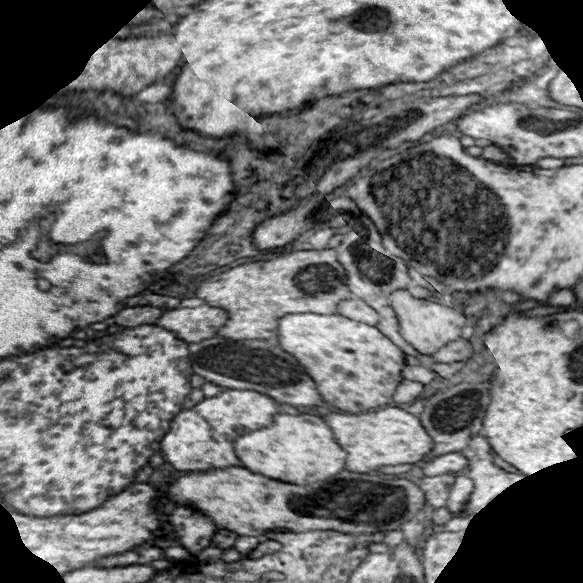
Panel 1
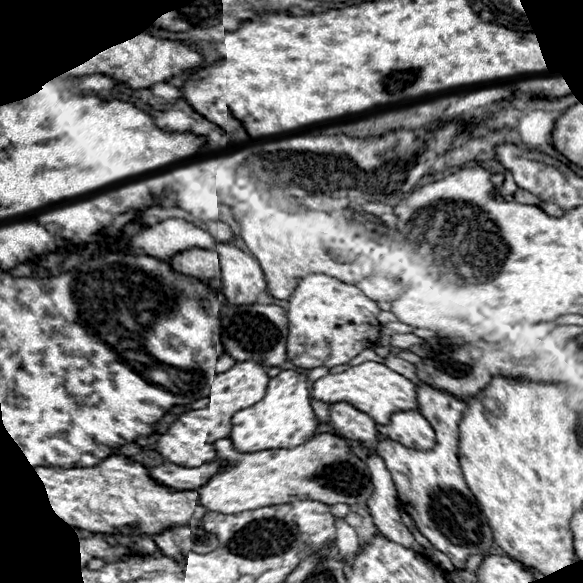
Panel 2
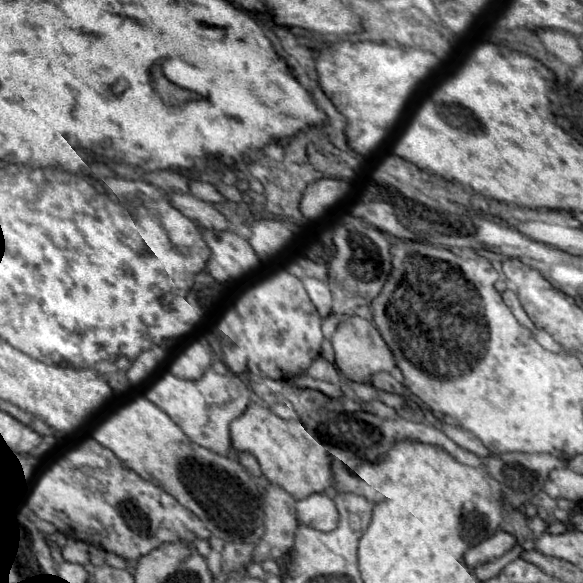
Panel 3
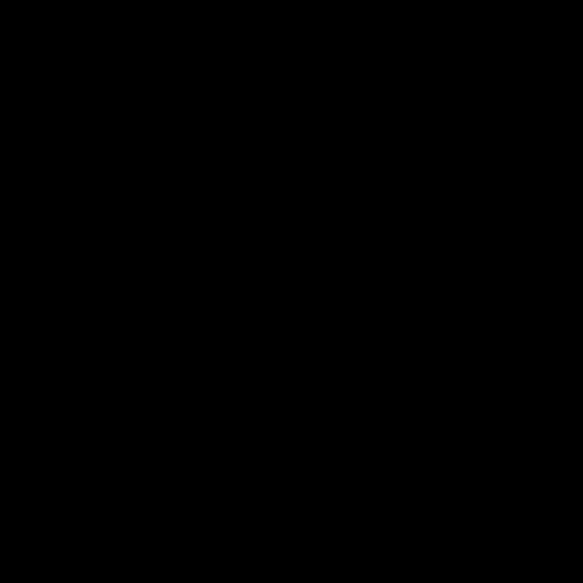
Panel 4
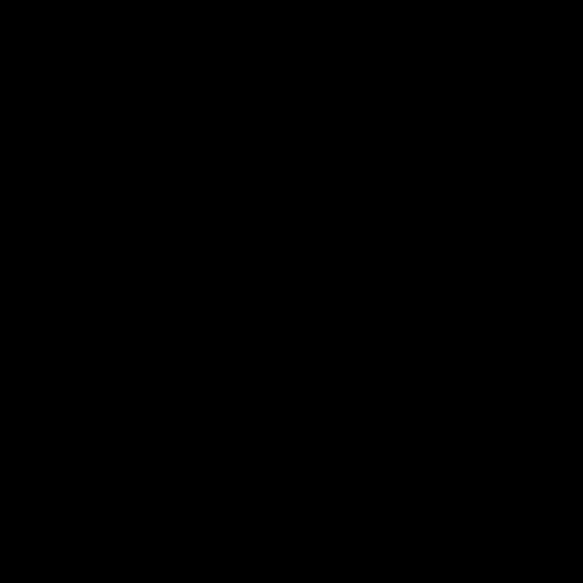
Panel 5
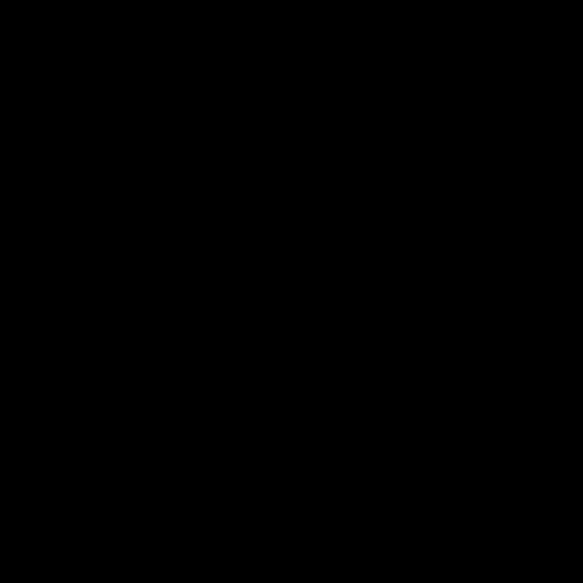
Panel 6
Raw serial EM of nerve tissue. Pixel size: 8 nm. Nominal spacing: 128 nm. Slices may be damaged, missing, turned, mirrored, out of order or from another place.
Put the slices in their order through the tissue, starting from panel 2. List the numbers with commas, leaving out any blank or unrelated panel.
2, 3, 1

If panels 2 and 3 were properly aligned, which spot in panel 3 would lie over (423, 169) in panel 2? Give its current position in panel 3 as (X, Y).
(445, 238)

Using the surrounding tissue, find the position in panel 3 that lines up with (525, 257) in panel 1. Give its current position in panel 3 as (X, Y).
(474, 398)

